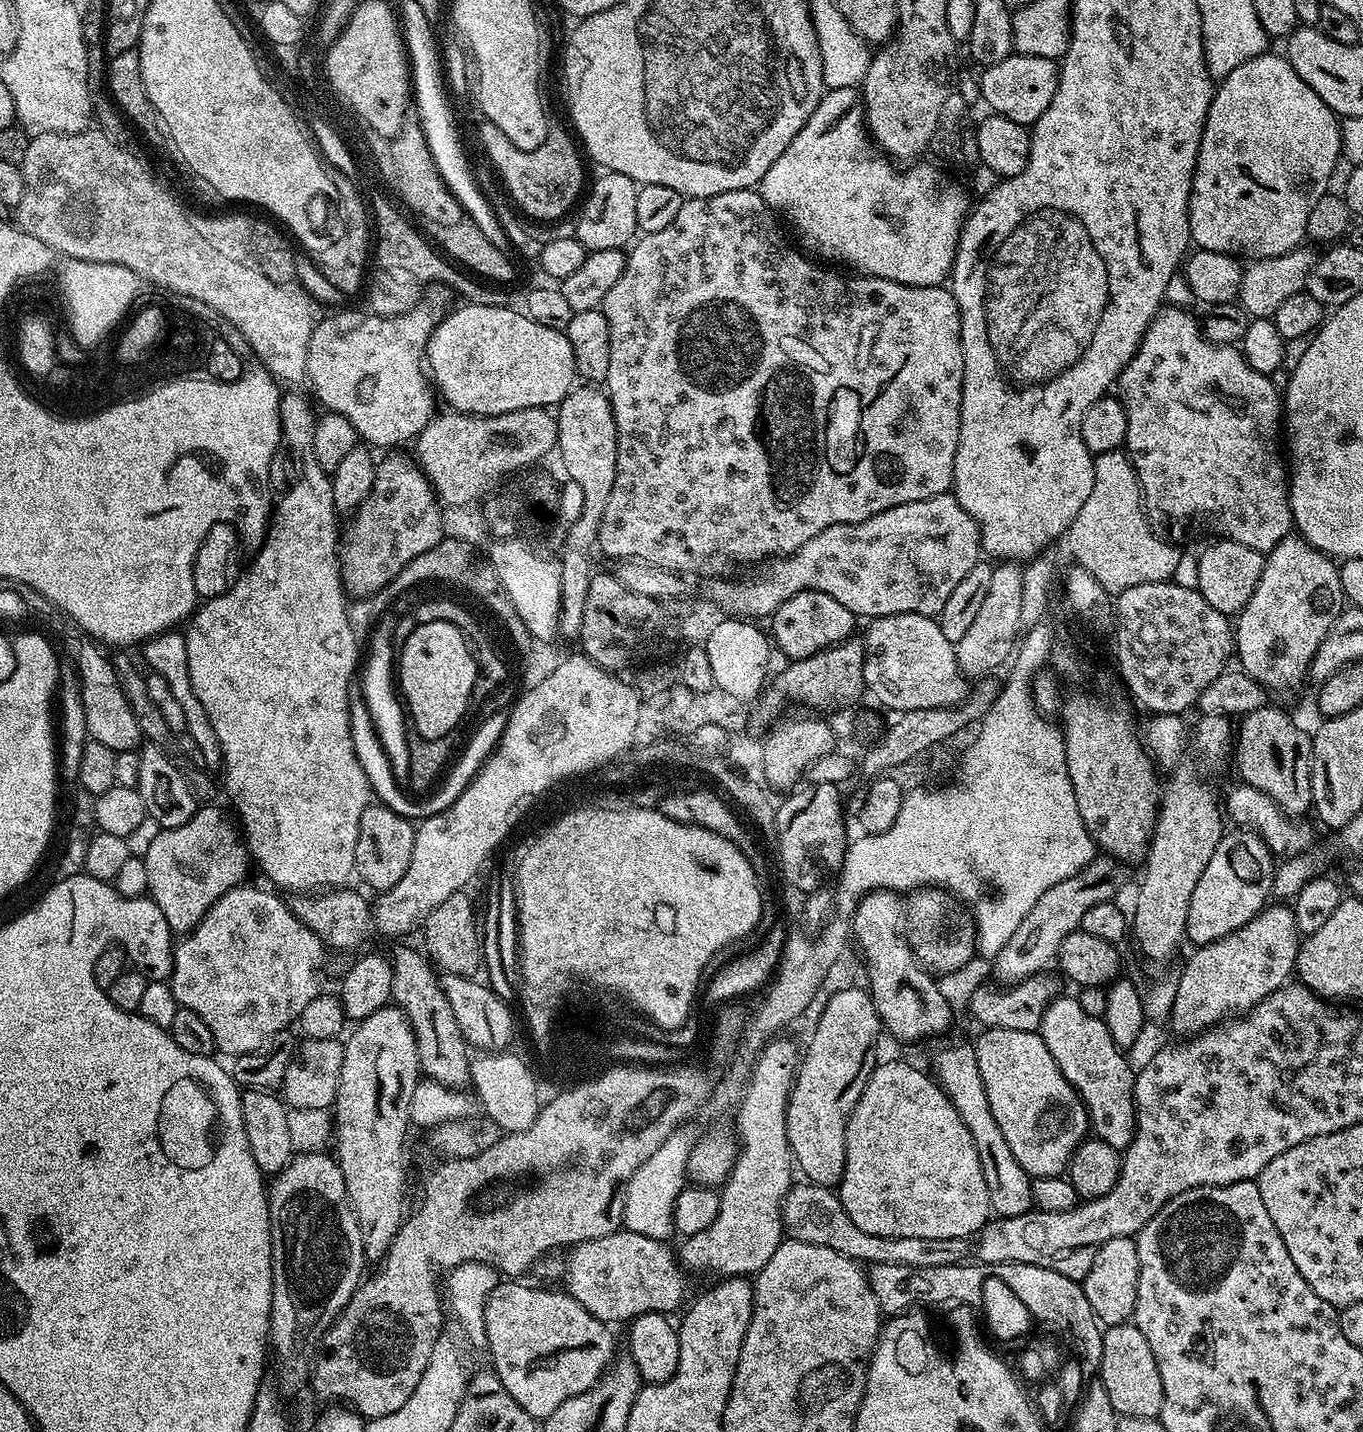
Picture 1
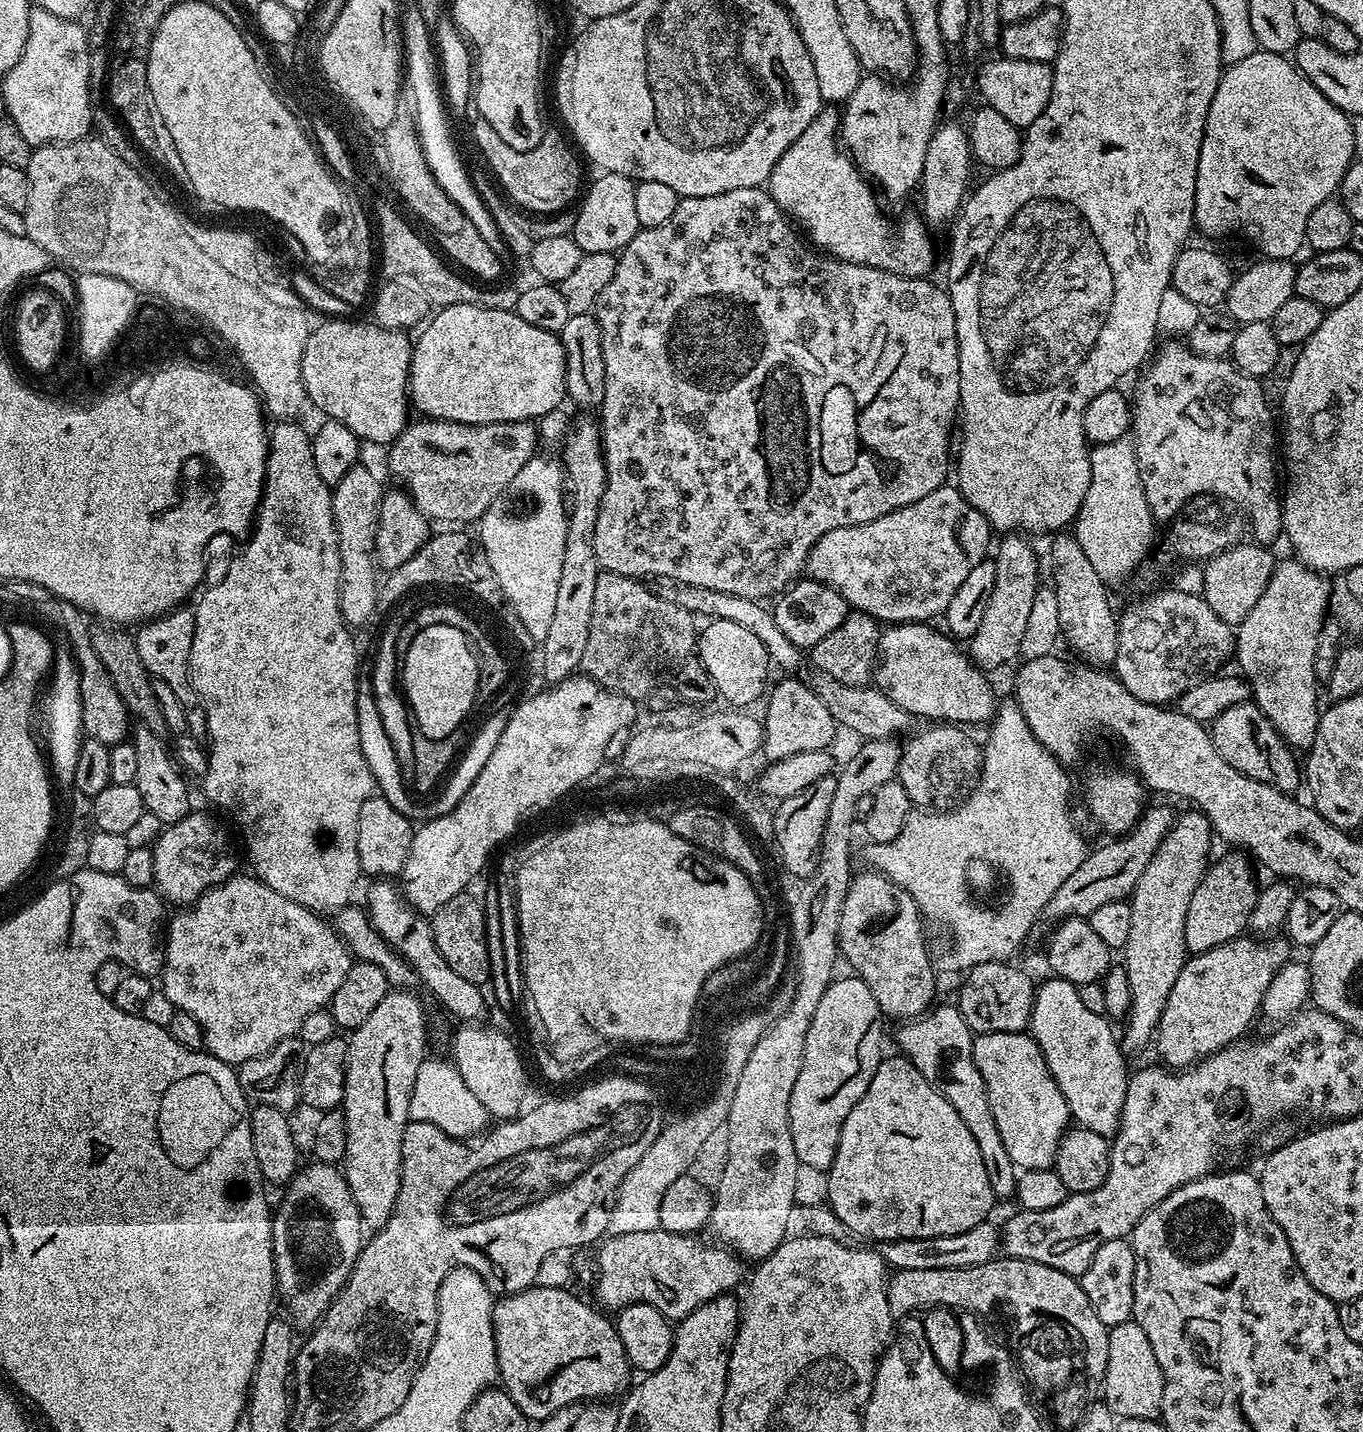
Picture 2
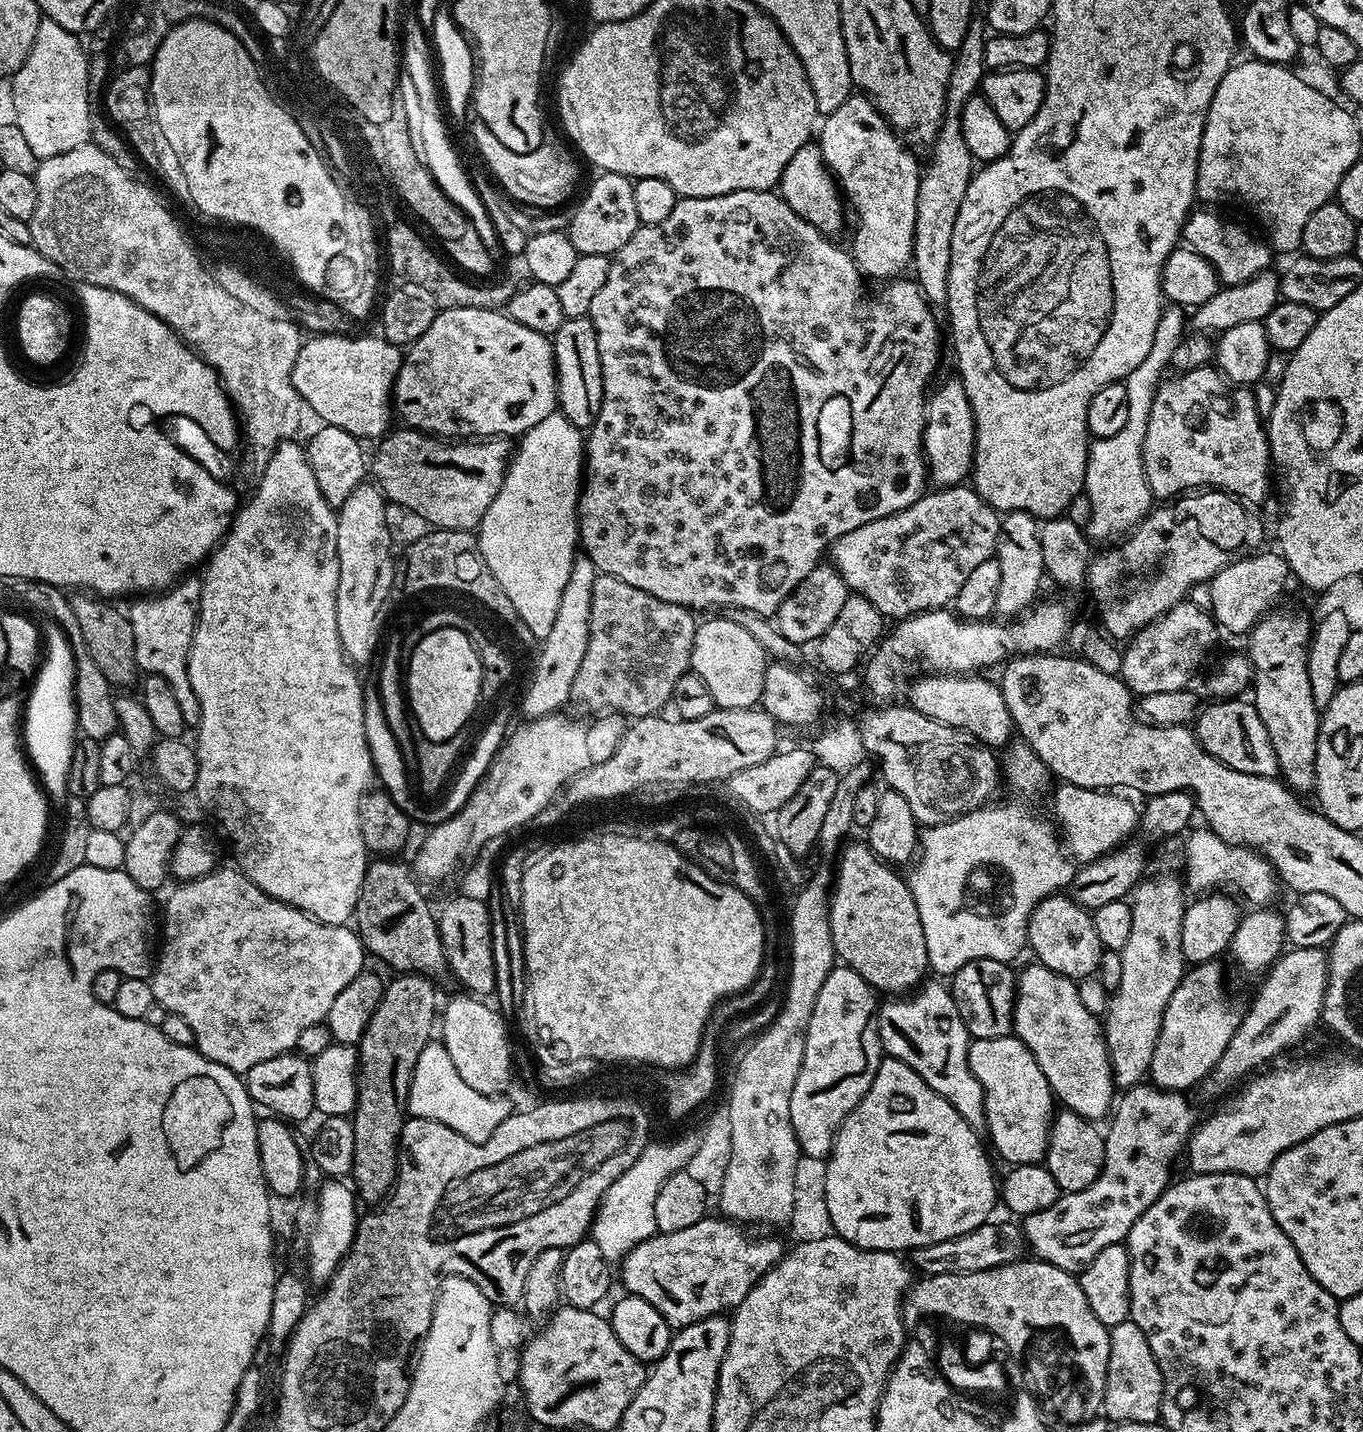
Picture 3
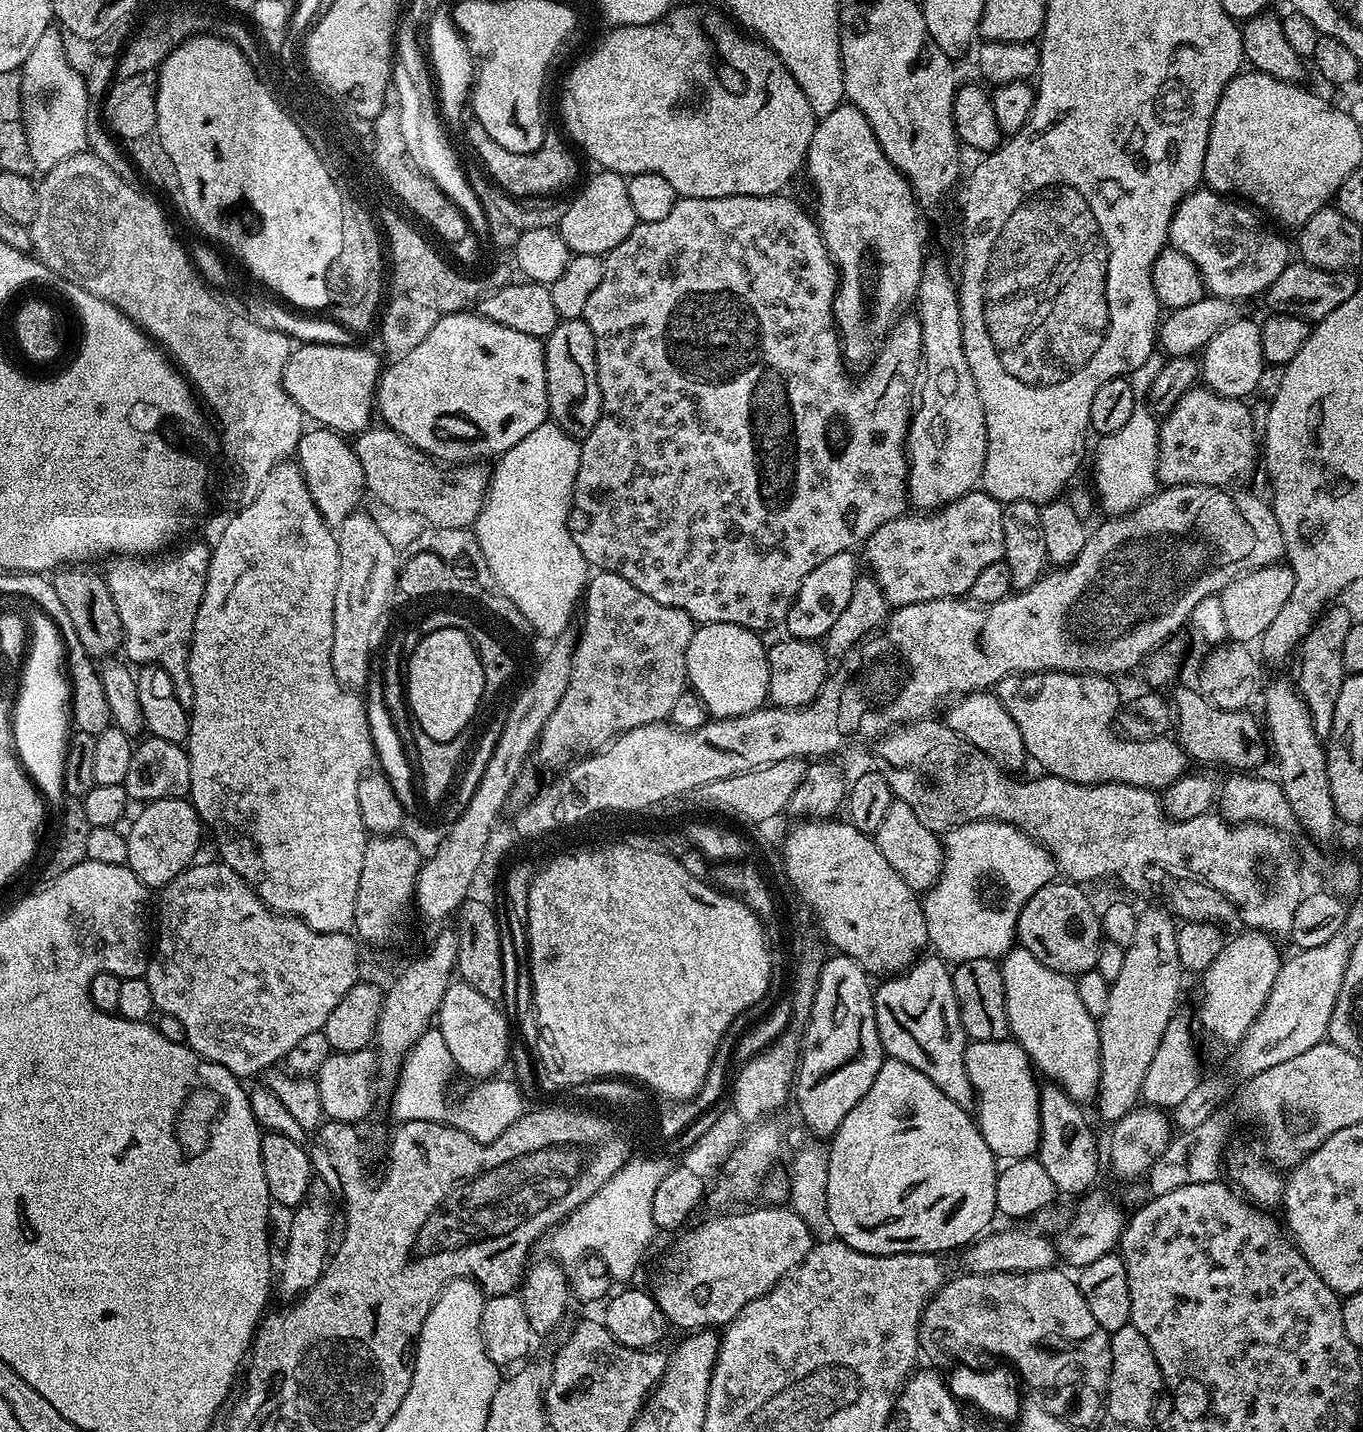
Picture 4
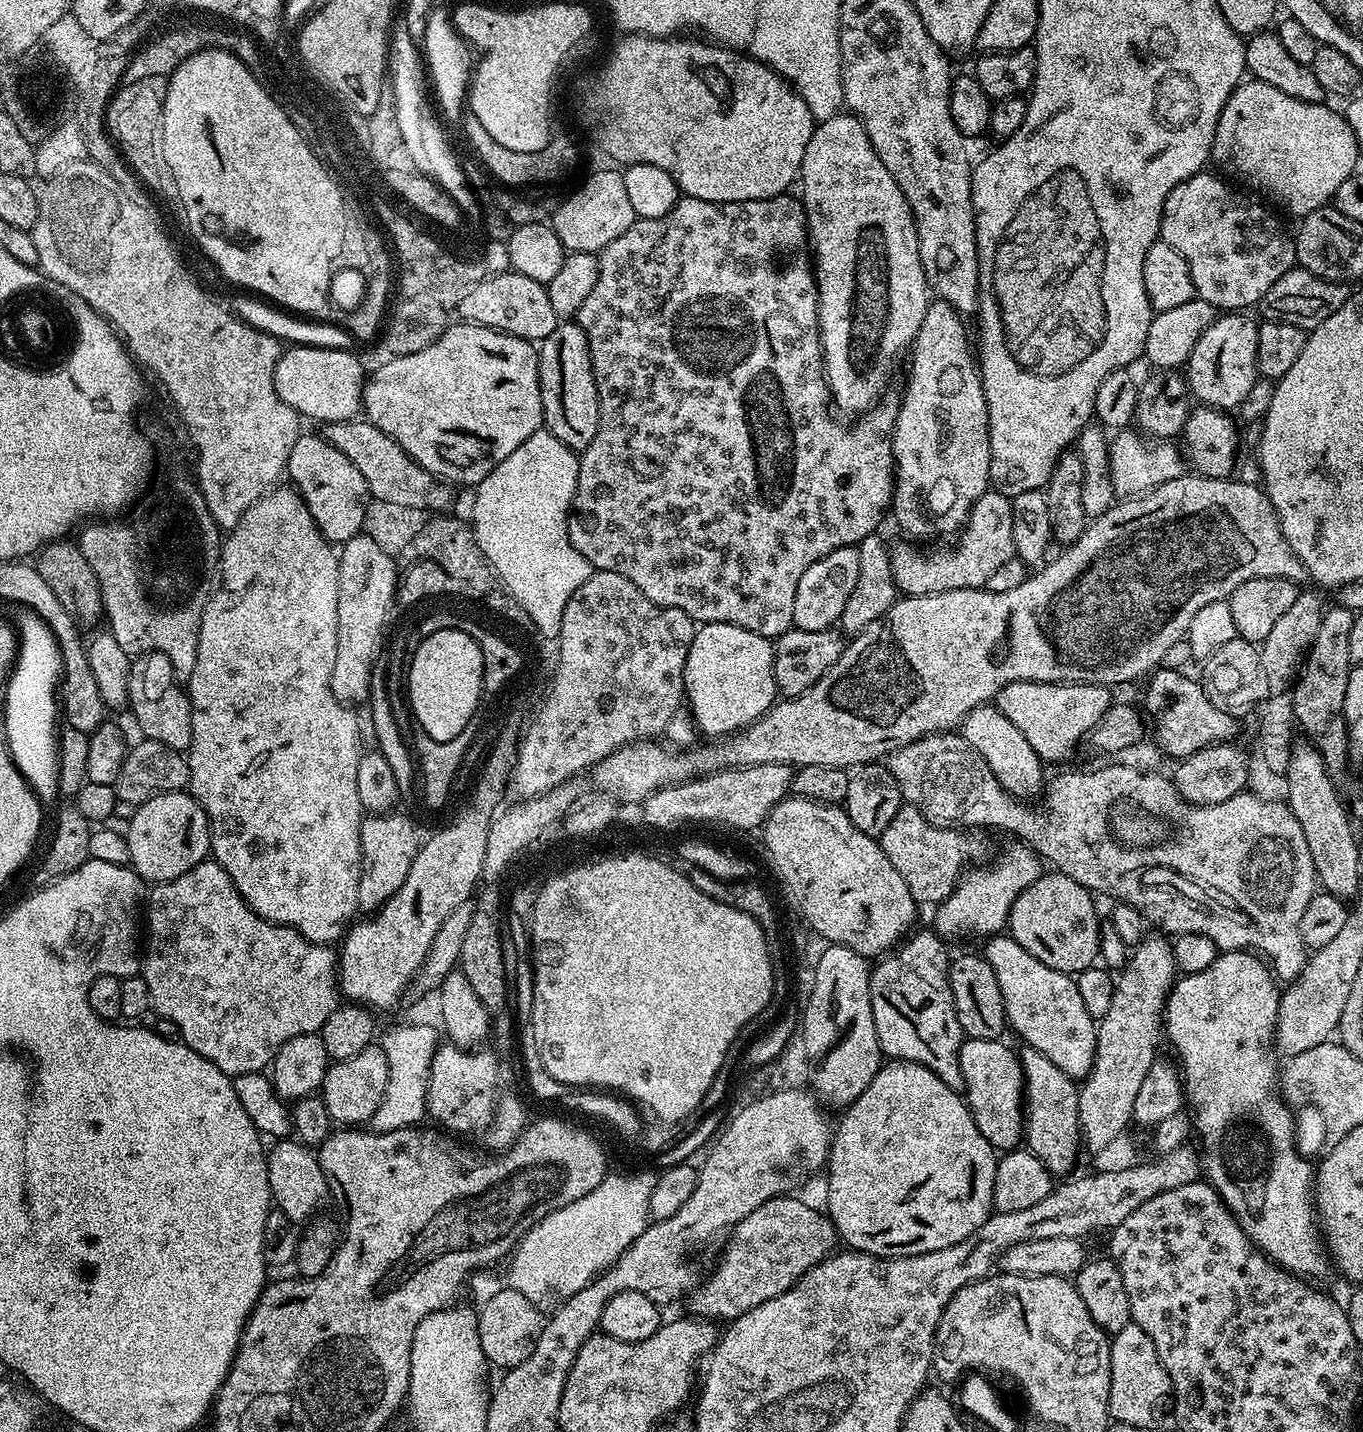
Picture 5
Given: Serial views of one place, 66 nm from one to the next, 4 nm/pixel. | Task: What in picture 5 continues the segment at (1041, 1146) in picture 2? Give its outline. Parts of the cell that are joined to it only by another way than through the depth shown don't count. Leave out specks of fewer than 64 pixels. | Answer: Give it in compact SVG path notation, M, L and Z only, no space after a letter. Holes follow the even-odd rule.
M965 1039L960 1046L963 1095L978 1130L982 1130L982 1138L986 1138L986 1142L990 1142L996 1150L1012 1150L1019 1145L1016 1143L1021 1143L1026 1115L1024 1071L1017 1049L1007 1048L1004 1043L1003 1039Z

